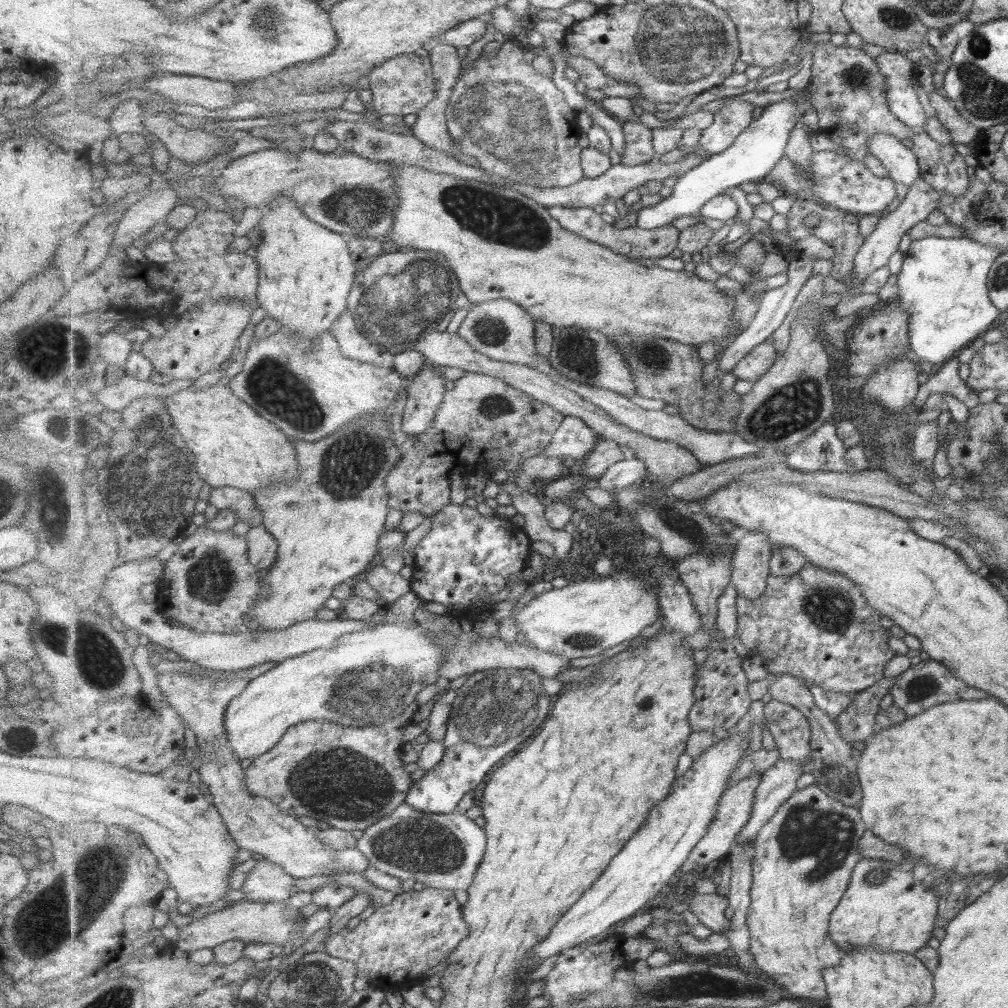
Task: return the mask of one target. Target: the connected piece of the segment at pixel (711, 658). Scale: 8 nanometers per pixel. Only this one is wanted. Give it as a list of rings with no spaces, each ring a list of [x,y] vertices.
[[[730,641],[725,648],[706,648],[709,652],[706,662],[699,665],[697,672],[697,702],[689,713],[689,723],[693,732],[723,728],[731,732],[736,729],[739,720],[746,719],[751,709],[749,680],[743,672],[742,658],[735,652],[734,642]]]

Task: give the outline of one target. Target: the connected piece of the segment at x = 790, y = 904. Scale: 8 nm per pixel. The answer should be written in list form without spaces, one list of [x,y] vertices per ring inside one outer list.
[[[816,784],[807,786],[806,788],[796,791],[792,798],[789,798],[788,802],[781,805],[778,813],[767,825],[761,830],[759,836],[755,842],[751,844],[749,848],[754,848],[752,869],[754,876],[754,883],[750,892],[751,906],[748,912],[747,924],[751,933],[751,947],[750,951],[755,957],[759,970],[773,980],[776,980],[785,990],[792,994],[796,999],[802,1000],[807,1004],[820,1005],[824,1002],[825,998],[828,998],[828,986],[825,982],[823,969],[829,967],[839,966],[843,962],[843,950],[836,945],[836,942],[832,940],[832,936],[829,934],[830,918],[833,911],[840,904],[841,899],[844,897],[849,883],[852,880],[853,871],[858,865],[860,854],[858,853],[858,840],[862,837],[862,834],[867,830],[864,825],[864,821],[860,818],[859,810],[856,806],[847,806],[843,802],[828,796],[820,787]]]

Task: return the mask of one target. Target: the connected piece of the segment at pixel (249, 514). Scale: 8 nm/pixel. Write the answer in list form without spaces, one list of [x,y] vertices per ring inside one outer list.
[[[232,486],[214,487],[210,494],[210,504],[218,510],[235,509],[238,520],[247,520],[250,527],[264,524],[262,512],[249,491]]]

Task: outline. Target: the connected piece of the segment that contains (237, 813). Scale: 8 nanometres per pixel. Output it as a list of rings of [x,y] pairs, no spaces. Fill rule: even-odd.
[[[158,672],[158,687],[166,698],[171,707],[174,707],[178,714],[182,716],[183,722],[193,731],[198,742],[198,747],[203,752],[202,765],[198,774],[202,782],[207,784],[208,790],[213,797],[213,801],[217,806],[217,810],[224,816],[225,824],[228,826],[229,832],[233,838],[239,843],[241,849],[250,850],[261,854],[265,859],[269,859],[275,864],[280,864],[291,876],[296,878],[307,878],[310,876],[324,874],[325,870],[333,870],[337,868],[340,873],[341,869],[345,869],[346,873],[363,873],[370,865],[370,860],[358,848],[344,848],[343,850],[335,850],[331,846],[327,846],[315,831],[307,828],[296,816],[283,813],[277,806],[267,800],[254,795],[248,788],[246,783],[246,769],[241,766],[241,758],[236,756],[231,745],[229,745],[229,737],[227,737],[227,729],[225,729],[225,717],[227,710],[230,710],[230,704],[233,698],[236,698],[251,684],[247,679],[219,679],[215,677],[203,677],[181,672]]]

